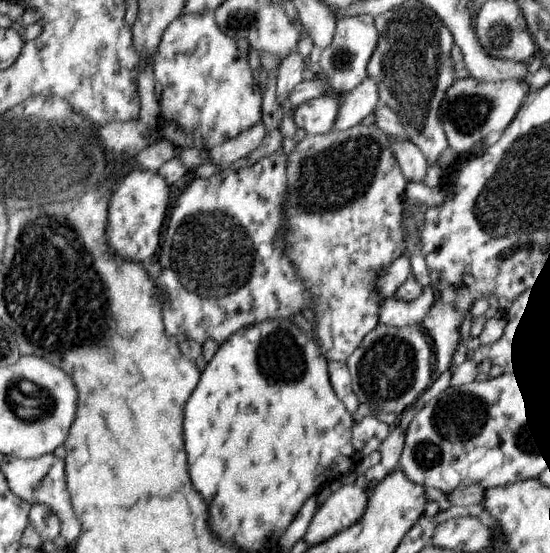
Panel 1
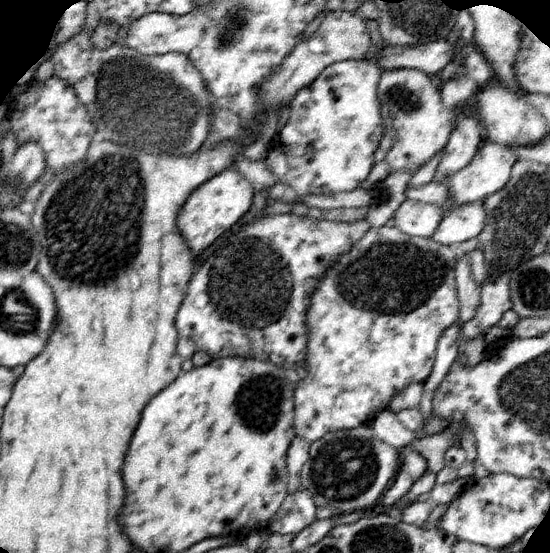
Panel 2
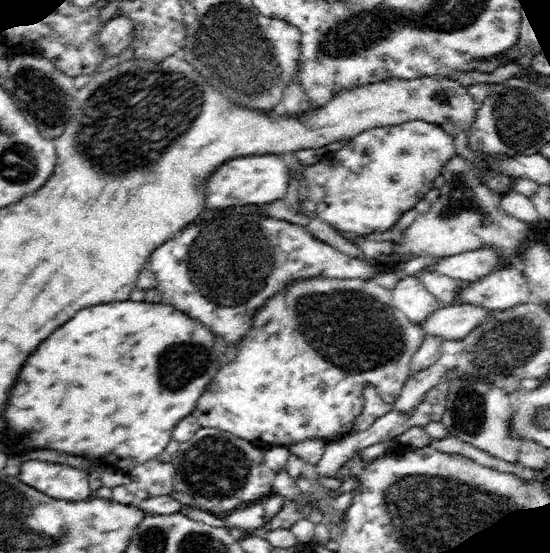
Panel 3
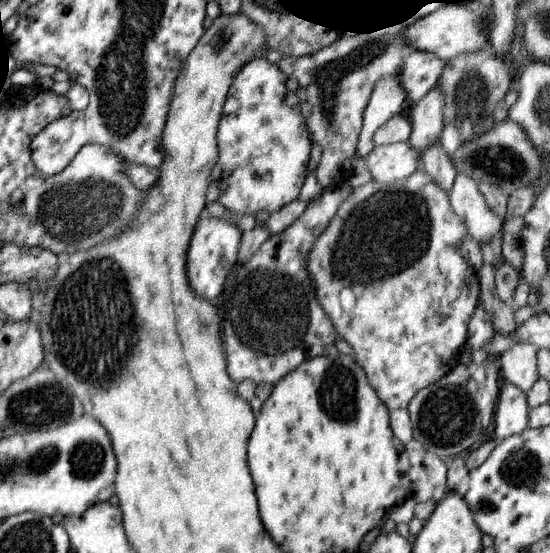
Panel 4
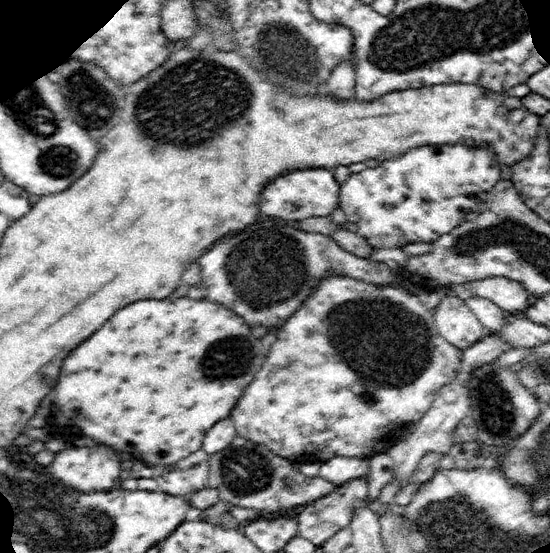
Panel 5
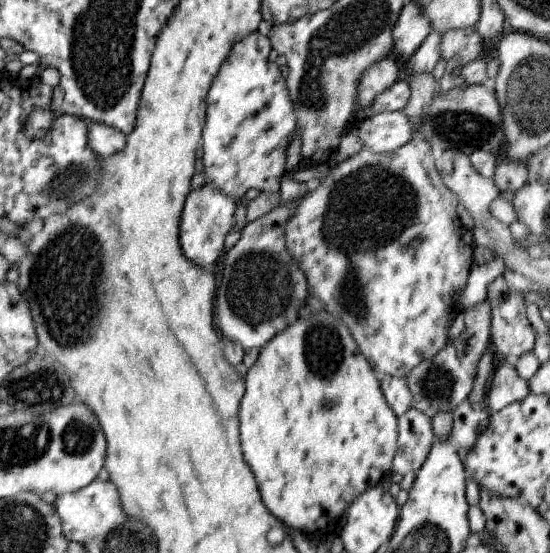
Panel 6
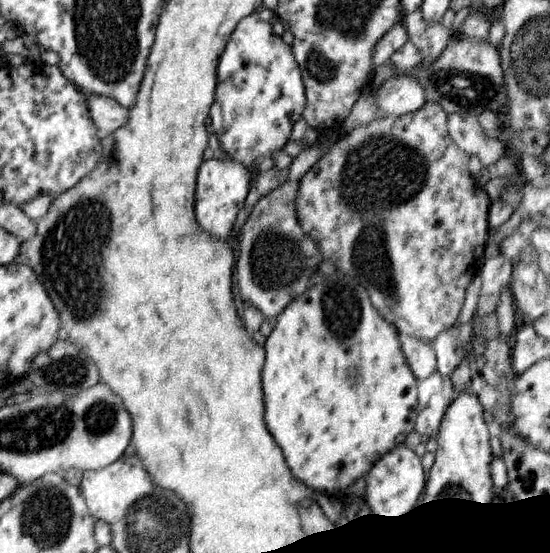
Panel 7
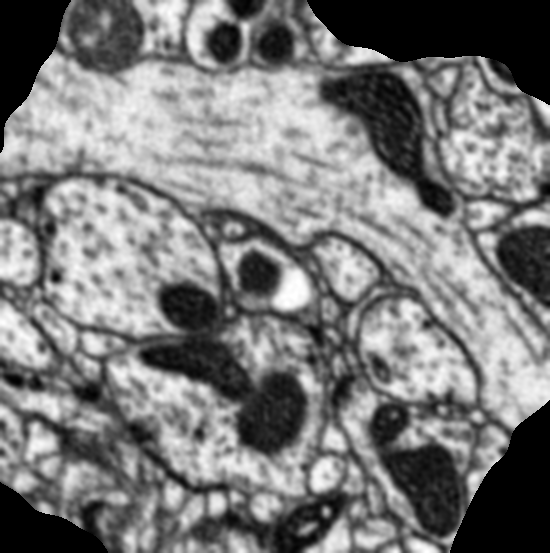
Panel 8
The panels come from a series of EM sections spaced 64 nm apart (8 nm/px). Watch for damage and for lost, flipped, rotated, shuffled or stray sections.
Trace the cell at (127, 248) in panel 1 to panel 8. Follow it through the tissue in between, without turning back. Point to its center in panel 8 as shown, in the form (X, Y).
(351, 272)

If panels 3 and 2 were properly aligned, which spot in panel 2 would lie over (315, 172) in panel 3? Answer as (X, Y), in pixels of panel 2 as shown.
(274, 164)

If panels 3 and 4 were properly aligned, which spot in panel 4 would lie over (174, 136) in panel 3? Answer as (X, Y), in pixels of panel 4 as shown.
(132, 304)

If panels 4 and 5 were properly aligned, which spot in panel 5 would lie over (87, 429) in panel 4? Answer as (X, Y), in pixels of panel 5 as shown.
(87, 148)

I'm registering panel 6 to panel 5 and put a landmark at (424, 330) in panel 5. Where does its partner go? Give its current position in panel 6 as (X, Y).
(374, 164)

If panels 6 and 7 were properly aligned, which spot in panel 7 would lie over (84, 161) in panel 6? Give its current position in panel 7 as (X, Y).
(94, 140)

